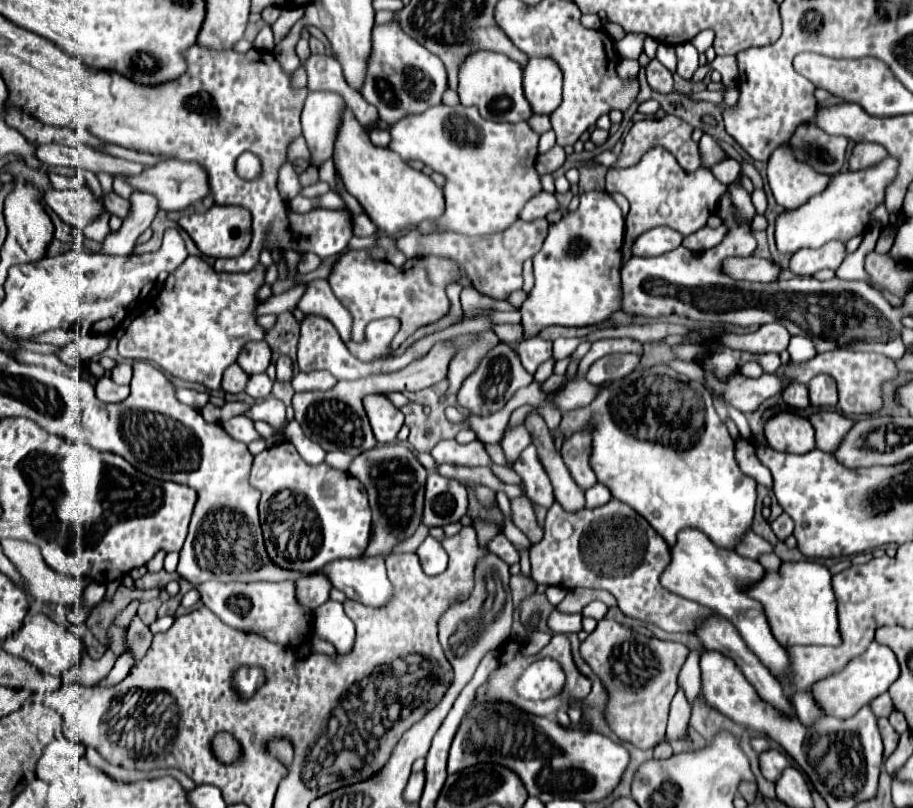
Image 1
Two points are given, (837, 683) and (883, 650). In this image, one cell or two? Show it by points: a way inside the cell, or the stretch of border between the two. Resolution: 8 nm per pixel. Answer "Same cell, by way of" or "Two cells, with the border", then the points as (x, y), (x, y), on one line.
Same cell, by way of (855, 678), (872, 668)

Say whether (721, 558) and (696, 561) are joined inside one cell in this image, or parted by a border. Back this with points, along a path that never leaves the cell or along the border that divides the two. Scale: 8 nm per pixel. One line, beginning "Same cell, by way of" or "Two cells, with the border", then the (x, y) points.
Same cell, by way of (708, 560)

